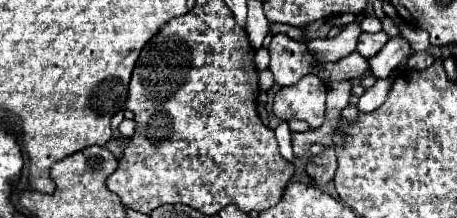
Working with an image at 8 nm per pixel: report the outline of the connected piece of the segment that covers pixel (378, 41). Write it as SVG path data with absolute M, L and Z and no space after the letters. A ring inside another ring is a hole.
M380 30L380 32L376 32L376 34L366 34L366 32L362 32L356 50L358 50L364 58L372 58L372 56L376 56L376 54L384 48L386 42L388 42L388 34L386 34L384 30Z

